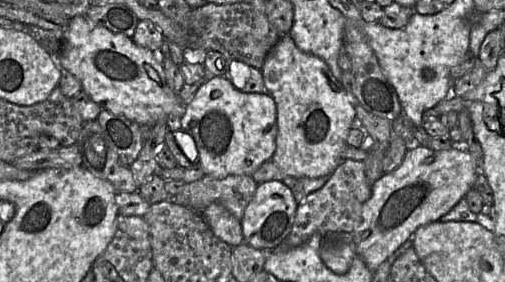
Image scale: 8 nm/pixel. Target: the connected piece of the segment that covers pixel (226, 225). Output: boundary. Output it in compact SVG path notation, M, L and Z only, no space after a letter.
M212 203L208 205L201 216L213 234L232 248L244 243L240 221L221 204Z

